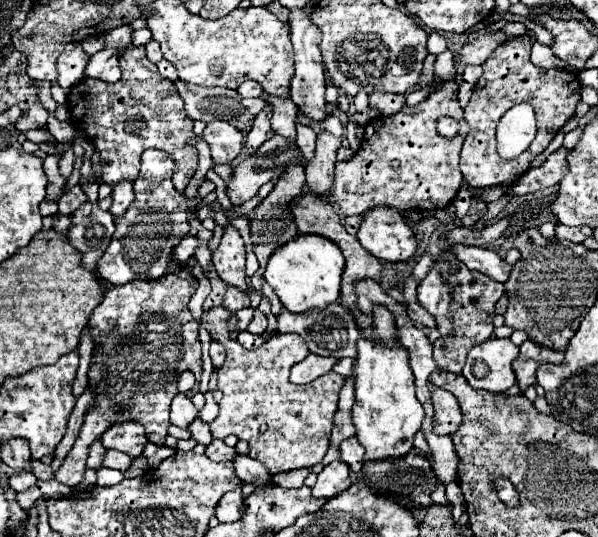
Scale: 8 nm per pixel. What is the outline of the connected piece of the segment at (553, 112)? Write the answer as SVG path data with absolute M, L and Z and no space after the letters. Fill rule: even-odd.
M529 36L511 38L505 44L499 44L493 54L483 62L483 76L473 88L473 96L465 108L465 120L469 124L469 134L465 136L461 150L461 172L469 186L495 186L503 184L513 176L527 172L529 162L541 154L563 124L573 116L575 104L579 100L581 84L575 74L567 70L545 70L529 60L531 40ZM529 102L537 116L537 136L527 152L515 160L503 160L495 150L495 128L499 118L515 104Z

